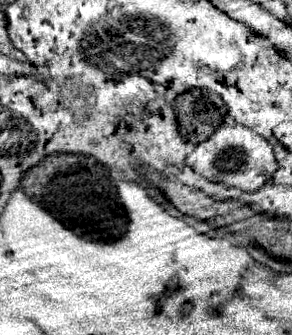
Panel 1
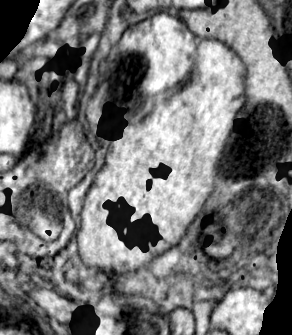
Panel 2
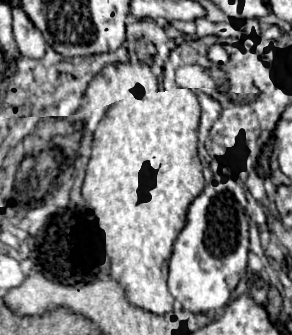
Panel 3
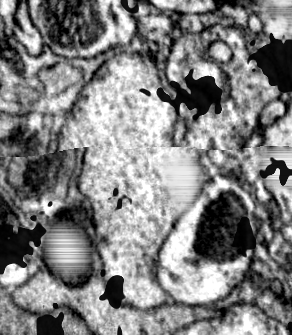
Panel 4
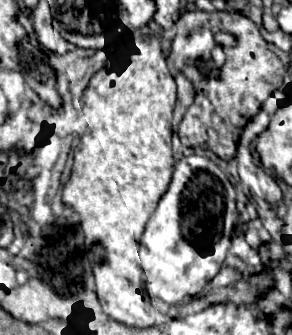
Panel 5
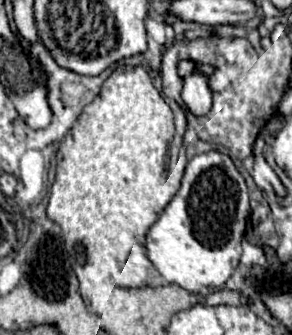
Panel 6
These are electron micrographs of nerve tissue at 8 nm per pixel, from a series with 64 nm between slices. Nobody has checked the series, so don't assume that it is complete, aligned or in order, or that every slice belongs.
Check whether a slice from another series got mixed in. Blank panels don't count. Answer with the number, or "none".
1

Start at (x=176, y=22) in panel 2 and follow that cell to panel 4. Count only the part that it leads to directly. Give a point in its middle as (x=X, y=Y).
(x=204, y=258)

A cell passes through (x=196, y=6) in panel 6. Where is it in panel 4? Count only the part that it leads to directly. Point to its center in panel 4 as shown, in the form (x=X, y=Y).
(x=184, y=0)

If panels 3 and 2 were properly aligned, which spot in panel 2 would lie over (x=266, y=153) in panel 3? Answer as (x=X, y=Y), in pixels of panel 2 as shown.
(x=42, y=133)

